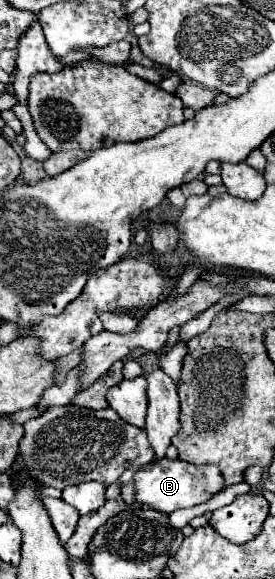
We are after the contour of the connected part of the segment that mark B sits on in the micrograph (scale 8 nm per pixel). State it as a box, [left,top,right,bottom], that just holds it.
[133,458,223,514]

